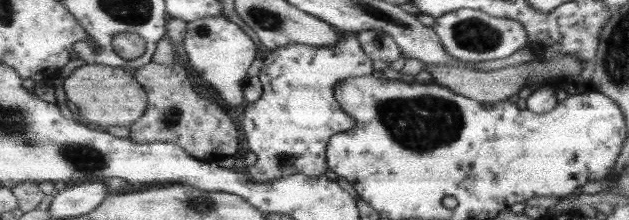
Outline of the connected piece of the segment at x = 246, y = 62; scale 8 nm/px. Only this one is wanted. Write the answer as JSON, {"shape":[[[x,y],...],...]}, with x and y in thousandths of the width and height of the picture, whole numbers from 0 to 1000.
{"shape":[[[326,77],[300,100],[294,186],[297,282],[323,359],[342,395],[343,418],[364,477],[390,468],[390,395],[396,382],[396,305],[409,268],[409,195],[377,105],[362,77]]]}

